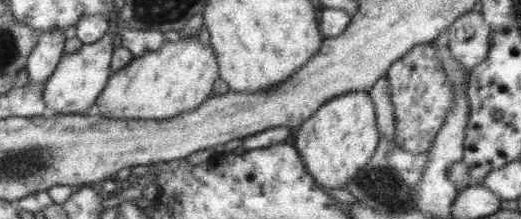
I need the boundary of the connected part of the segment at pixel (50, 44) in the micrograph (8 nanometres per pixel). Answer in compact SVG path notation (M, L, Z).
M62 29L37 32L37 42L28 54L25 63L27 71L25 85L29 85L29 83L44 83L50 77L62 57L61 51L65 40L62 32Z

